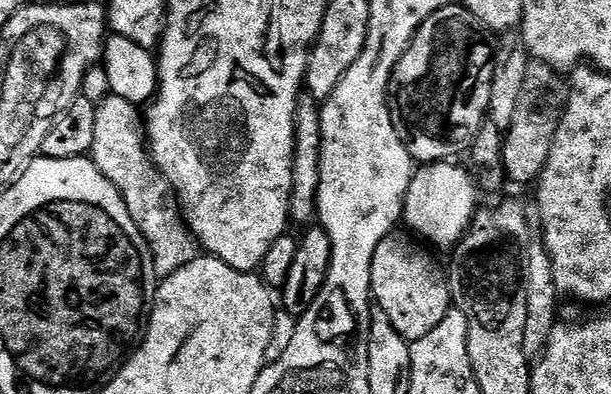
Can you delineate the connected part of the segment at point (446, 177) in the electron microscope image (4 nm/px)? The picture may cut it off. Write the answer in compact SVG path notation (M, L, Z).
M454 162L419 167L408 186L404 224L411 228L409 231L415 237L423 236L418 238L427 245L435 244L438 248L453 249L455 244L462 241L462 235L470 229L474 213L480 204L478 196L480 197L480 192L476 187L475 177L471 173L469 176L464 169L457 168Z

